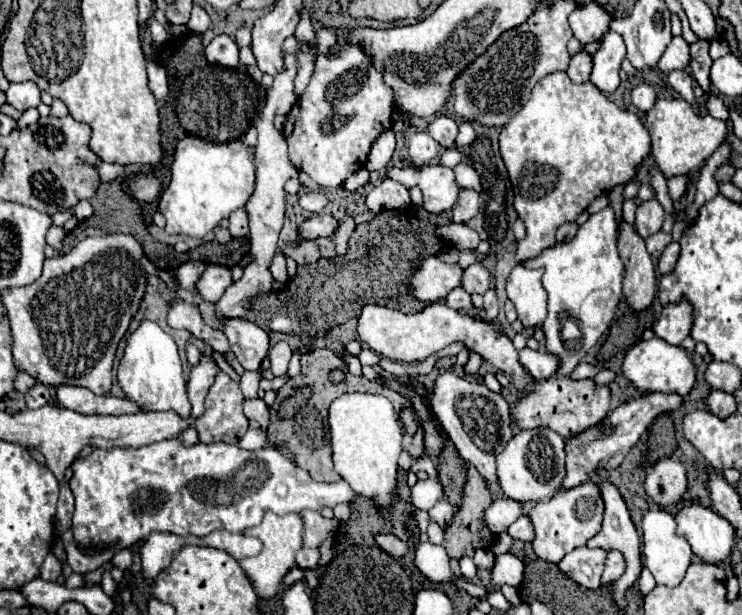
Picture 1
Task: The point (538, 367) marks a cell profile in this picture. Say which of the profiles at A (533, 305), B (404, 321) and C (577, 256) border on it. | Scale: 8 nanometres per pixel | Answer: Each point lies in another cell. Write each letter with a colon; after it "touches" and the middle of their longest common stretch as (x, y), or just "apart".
A: apart
B: touches (523, 368)
C: touches (555, 355)

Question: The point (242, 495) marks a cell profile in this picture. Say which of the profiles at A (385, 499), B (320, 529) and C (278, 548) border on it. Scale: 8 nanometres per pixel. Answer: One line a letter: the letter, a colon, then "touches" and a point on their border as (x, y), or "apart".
A: touches (349, 485)
B: touches (310, 509)
C: touches (273, 513)

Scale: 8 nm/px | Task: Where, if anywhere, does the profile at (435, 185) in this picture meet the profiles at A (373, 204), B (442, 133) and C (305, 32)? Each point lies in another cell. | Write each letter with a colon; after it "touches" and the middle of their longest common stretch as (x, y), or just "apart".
A: touches (398, 182)
B: apart
C: apart

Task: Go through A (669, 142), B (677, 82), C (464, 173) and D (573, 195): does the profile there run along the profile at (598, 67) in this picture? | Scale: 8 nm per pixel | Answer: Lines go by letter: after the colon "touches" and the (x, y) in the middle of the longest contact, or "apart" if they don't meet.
A: apart
B: apart
C: apart
D: touches (596, 87)

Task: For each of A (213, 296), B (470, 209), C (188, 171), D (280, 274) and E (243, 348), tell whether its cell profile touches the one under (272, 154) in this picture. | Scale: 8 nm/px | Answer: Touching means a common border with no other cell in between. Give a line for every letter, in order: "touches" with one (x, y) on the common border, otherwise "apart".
A: touches (223, 293)
B: apart
C: touches (254, 183)
D: touches (271, 264)
E: touches (232, 316)

